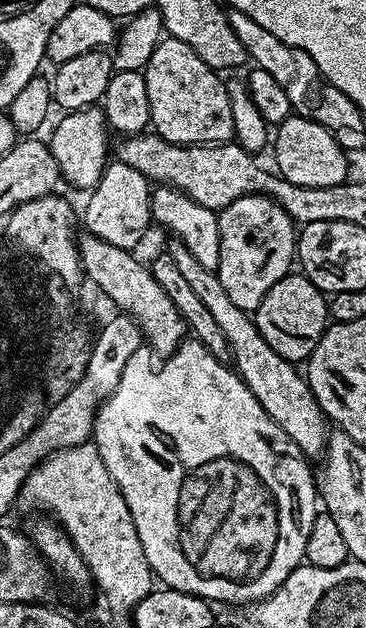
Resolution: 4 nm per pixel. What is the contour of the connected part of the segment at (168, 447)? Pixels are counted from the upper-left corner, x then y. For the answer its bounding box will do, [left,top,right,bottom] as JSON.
[91,341,311,605]

